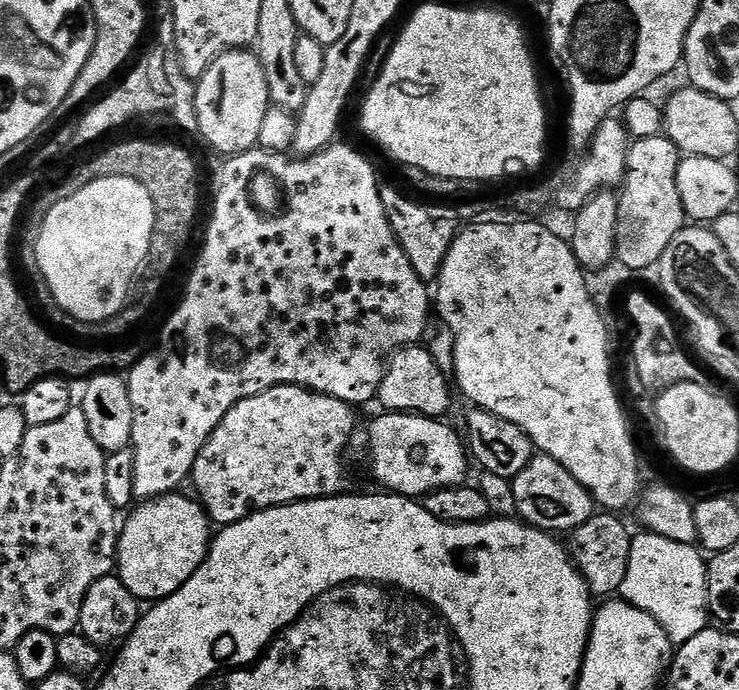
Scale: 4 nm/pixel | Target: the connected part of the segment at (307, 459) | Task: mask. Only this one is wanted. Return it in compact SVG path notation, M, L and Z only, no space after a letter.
M293 384L274 386L262 394L254 394L254 398L246 398L235 404L226 418L218 422L192 467L190 484L196 487L195 495L199 503L204 505L209 521L216 526L227 526L267 508L341 495L348 484L344 451L356 432L356 412L353 405L338 398L330 398Z

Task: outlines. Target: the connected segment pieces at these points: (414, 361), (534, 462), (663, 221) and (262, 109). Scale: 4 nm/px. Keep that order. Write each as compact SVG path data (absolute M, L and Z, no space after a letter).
M427 347L401 348L399 352L393 352L387 361L384 381L380 383L378 404L381 404L384 412L410 412L413 416L447 417L447 412L452 408L453 385L450 380L448 385L448 380L444 376L447 376L445 369L438 366L438 362L429 354Z
M543 454L533 455L531 462L512 477L510 487L512 500L516 503L515 515L544 532L571 534L594 514L594 501L586 486L582 486L562 462L554 462L554 458Z
M663 134L632 140L628 146L626 174L618 192L618 222L616 223L616 260L632 272L655 269L666 246L686 226L682 194L678 194L678 166L682 153Z
M233 50L231 52L224 52L218 57L212 65L208 67L200 75L200 79L195 81L196 85L196 126L198 129L198 136L201 136L210 147L216 152L221 152L221 157L227 158L230 156L236 156L240 152L249 152L251 148L255 148L258 145L258 133L262 131L262 122L266 119L266 110L270 107L270 101L268 98L268 87L266 86L266 74L262 70L262 62L260 57L256 55L252 50Z

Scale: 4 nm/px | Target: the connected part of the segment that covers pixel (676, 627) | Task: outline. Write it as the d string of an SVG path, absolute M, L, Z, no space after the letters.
M647 530L637 531L632 537L630 546L630 563L626 566L626 578L618 593L619 599L625 600L630 606L638 606L638 610L646 610L662 630L679 646L690 642L694 634L709 627L710 613L708 610L708 566L699 547L682 542L674 542L670 538L662 538Z

